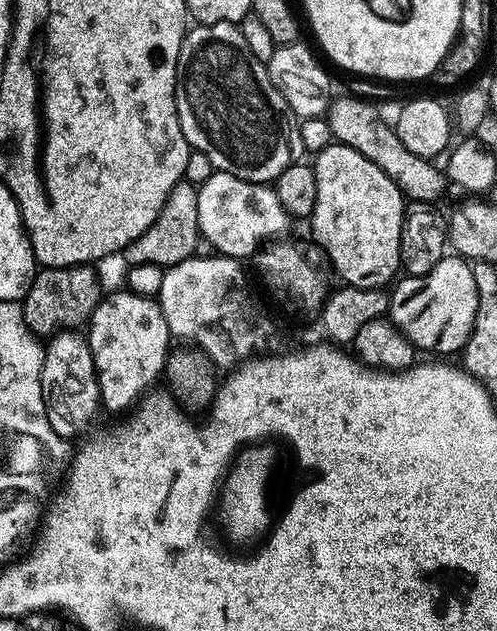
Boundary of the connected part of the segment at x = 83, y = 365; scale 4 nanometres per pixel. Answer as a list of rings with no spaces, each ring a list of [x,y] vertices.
[[[66,328],[50,335],[43,351],[41,388],[43,402],[47,405],[47,423],[53,432],[57,432],[57,436],[64,440],[71,440],[74,434],[82,435],[88,429],[87,421],[94,416],[95,409],[101,406],[99,378],[95,375],[91,349],[82,333]]]

